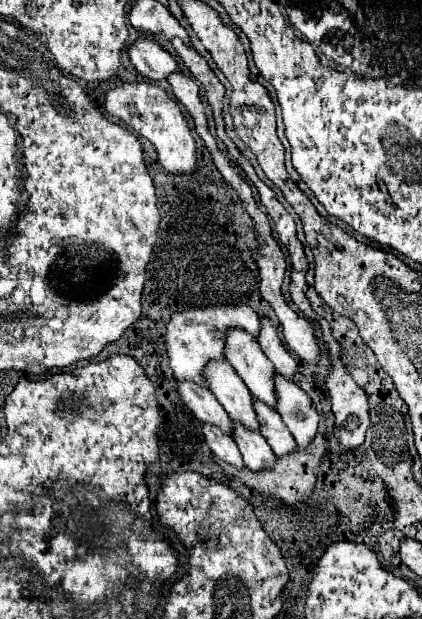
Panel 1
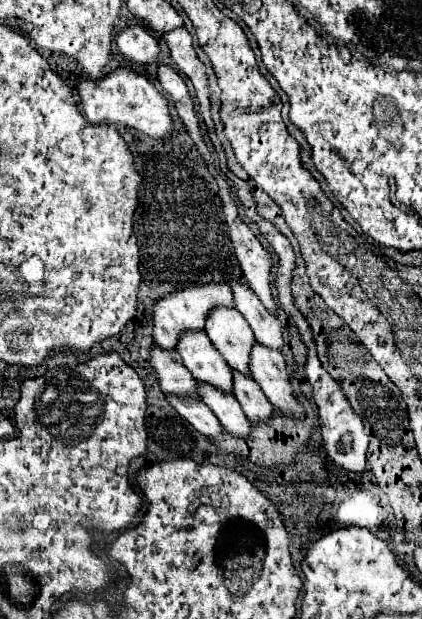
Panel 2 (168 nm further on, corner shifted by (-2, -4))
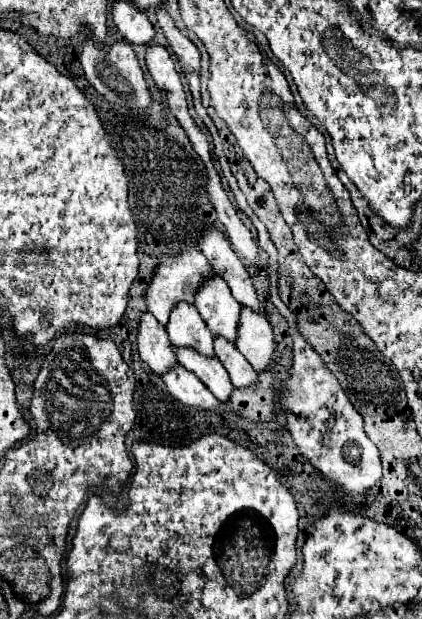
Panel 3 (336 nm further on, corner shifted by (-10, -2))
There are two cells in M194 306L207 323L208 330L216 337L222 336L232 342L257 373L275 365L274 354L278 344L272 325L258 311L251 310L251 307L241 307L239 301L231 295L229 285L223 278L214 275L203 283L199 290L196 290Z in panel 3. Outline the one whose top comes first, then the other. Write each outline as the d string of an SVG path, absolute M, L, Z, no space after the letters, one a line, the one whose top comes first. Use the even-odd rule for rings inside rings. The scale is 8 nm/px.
M214 275L203 283L199 290L196 290L194 306L212 334L216 337L222 336L235 345L242 307L231 295L229 285L223 278Z
M242 307L235 346L257 373L275 365L274 354L278 344L273 332L266 317L251 307Z

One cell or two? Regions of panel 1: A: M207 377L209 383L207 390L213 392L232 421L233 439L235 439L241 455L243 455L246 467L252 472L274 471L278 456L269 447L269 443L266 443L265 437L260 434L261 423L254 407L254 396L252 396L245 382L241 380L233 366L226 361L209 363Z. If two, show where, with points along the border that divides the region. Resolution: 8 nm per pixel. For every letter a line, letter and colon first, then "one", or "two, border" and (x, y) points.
A: two, border (232, 421), (237, 421), (247, 430), (259, 432)

